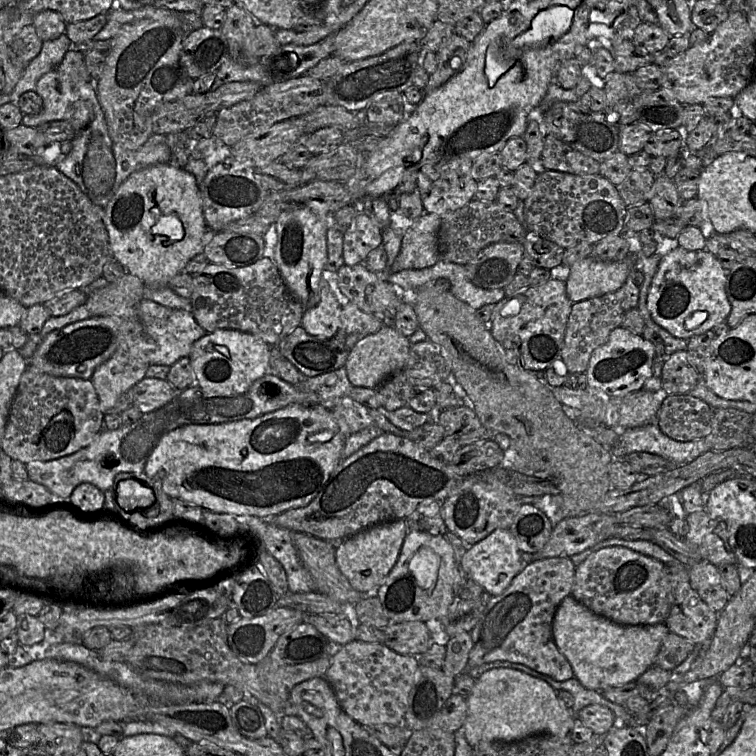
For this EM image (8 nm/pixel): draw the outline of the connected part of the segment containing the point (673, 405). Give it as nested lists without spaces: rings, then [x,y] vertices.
[[[689,393],[667,395],[661,403],[656,425],[677,441],[704,439],[711,432],[714,410]]]

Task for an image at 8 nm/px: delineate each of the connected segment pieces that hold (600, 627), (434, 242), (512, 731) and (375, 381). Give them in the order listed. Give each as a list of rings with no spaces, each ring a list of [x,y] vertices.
[[[572,595],[559,604],[552,622],[552,637],[572,666],[574,677],[591,690],[602,691],[636,681],[655,663],[663,639],[670,631],[664,623],[622,625],[599,616]]]
[[[426,212],[416,218],[402,237],[401,249],[391,272],[434,266],[440,259],[438,231],[441,223],[438,215]]]
[[[494,668],[476,679],[475,685],[467,697],[468,713],[463,733],[470,746],[476,747],[485,742],[514,742],[534,734],[549,734],[557,737],[569,736],[574,716],[557,697],[557,691],[539,678],[530,676],[512,668]]]
[[[388,325],[364,336],[350,350],[345,363],[350,383],[352,386],[378,388],[392,374],[403,370],[409,357],[410,346],[408,337]]]

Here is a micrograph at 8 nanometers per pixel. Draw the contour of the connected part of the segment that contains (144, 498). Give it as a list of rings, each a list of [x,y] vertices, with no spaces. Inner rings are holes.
[[[121,480],[116,487],[116,503],[125,512],[146,511],[155,504],[153,490],[146,484],[135,480]]]

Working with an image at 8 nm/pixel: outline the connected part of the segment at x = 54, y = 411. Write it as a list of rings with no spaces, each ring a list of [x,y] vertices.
[[[28,364],[10,407],[1,450],[24,464],[68,456],[94,440],[103,429],[103,419],[91,379],[51,376]]]

